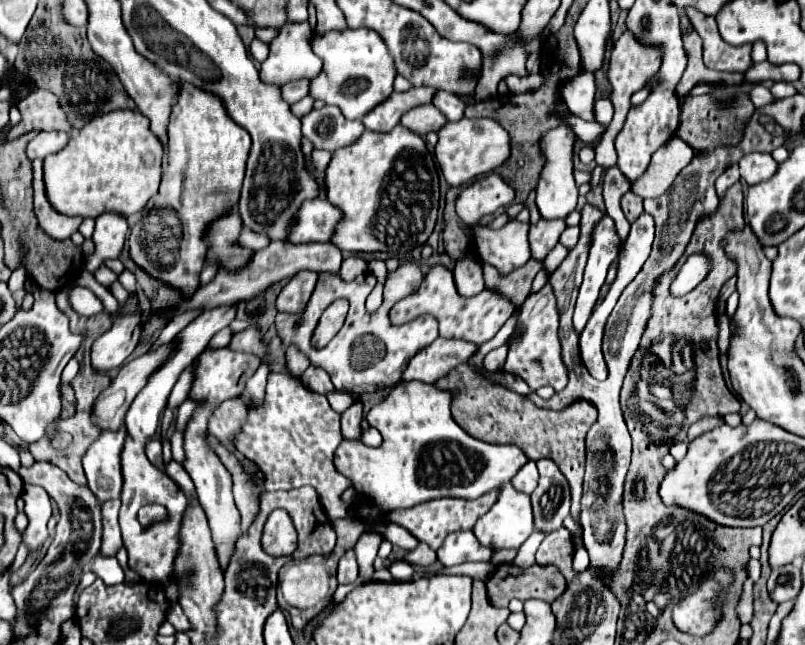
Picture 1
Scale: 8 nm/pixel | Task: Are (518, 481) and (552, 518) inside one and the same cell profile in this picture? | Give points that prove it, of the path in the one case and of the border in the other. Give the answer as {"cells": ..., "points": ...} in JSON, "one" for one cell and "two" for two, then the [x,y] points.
{"cells":"two","points":[[531,496],[531,494],[537,489],[538,481],[540,478],[537,470],[536,461]]}

